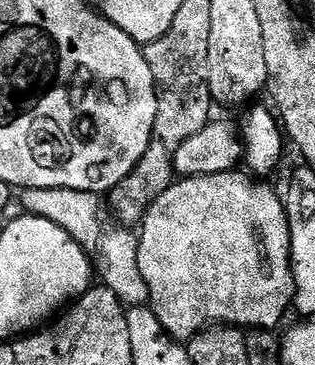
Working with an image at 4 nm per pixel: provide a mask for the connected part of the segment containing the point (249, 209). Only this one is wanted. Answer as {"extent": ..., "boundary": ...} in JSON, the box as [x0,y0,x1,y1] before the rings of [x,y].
{"extent":[138,170,294,344],"boundary":[[[229,170],[223,174],[182,178],[175,181],[174,185],[168,187],[164,192],[164,196],[160,196],[151,204],[145,218],[140,223],[138,255],[140,256],[140,272],[144,272],[150,293],[149,305],[152,307],[154,315],[160,320],[160,324],[164,324],[168,333],[183,344],[189,343],[203,330],[213,327],[215,324],[277,331],[278,325],[285,320],[286,313],[291,313],[294,304],[294,267],[290,265],[290,218],[286,214],[286,203],[279,191],[277,194],[272,187],[262,183],[265,181],[255,180],[249,173],[246,173],[247,175],[242,173],[238,170]]]}

